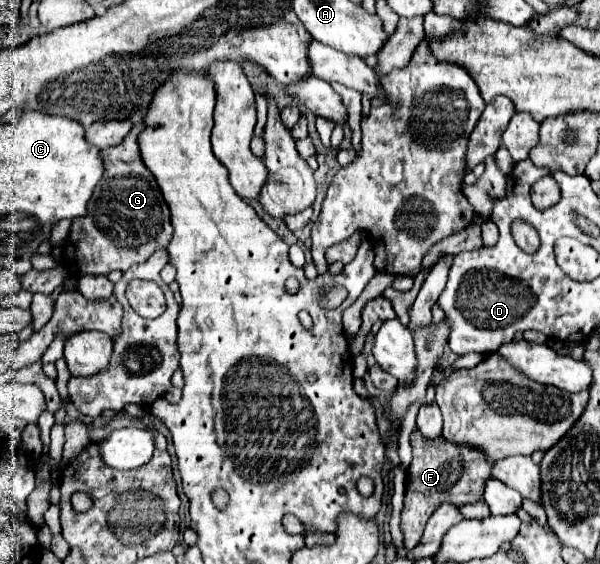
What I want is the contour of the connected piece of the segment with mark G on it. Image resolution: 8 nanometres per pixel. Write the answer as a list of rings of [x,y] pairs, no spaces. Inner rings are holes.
[[[137,123],[129,135],[115,147],[103,149],[101,159],[105,173],[87,205],[87,215],[73,219],[65,267],[73,277],[109,275],[111,271],[127,271],[135,263],[145,263],[157,249],[165,249],[173,235],[171,213],[139,153],[139,135],[145,123]]]

